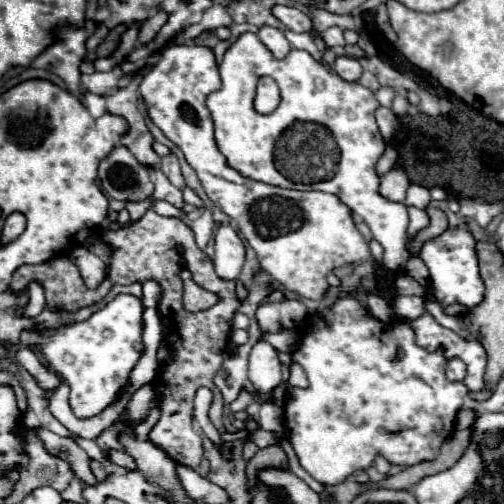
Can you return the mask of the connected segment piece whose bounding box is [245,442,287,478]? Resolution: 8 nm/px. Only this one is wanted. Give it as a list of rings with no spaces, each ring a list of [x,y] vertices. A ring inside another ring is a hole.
[[[279,442],[259,450],[251,460],[247,460],[245,464],[245,474],[247,478],[249,476],[255,476],[255,470],[257,468],[265,468],[265,466],[275,466],[275,468],[287,468],[287,454],[285,450],[281,448]]]

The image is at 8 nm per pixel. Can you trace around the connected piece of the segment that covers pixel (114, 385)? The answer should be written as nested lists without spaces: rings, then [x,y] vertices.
[[[119,294],[103,310],[99,310],[81,324],[73,324],[69,328],[45,332],[45,334],[25,330],[21,334],[21,346],[31,346],[31,344],[39,346],[39,350],[45,354],[49,364],[71,386],[69,402],[75,416],[89,418],[99,414],[105,406],[111,404],[113,396],[119,392],[119,388],[125,386],[131,368],[141,356],[143,350],[141,312],[143,312],[141,298]]]

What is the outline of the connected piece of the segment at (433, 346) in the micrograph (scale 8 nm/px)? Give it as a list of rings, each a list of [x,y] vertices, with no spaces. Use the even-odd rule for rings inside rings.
[[[429,312],[421,314],[417,320],[411,322],[415,332],[417,346],[425,348],[427,352],[445,352],[445,358],[461,358],[467,364],[467,376],[463,384],[469,390],[483,388],[483,374],[487,366],[487,352],[477,338],[463,338],[457,332],[441,326]]]

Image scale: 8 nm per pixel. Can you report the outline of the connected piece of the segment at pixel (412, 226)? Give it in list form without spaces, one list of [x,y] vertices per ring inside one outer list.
[[[409,208],[409,228],[407,228],[407,236],[409,240],[413,240],[423,228],[429,226],[429,216],[425,210],[421,208]]]

